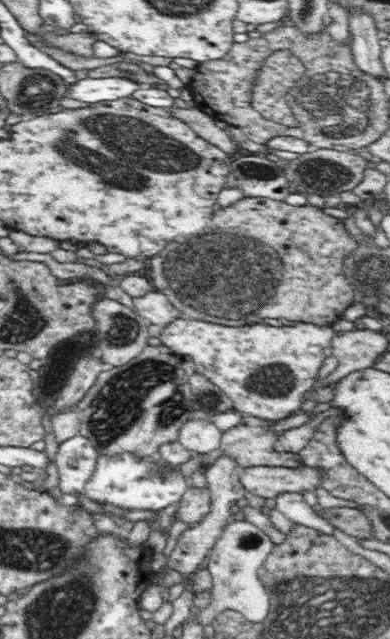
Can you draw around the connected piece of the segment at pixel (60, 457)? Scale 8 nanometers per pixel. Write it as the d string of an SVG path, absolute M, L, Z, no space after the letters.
M82 435L59 443L55 456L58 486L63 493L83 493L85 483L93 474L98 454L90 440Z

